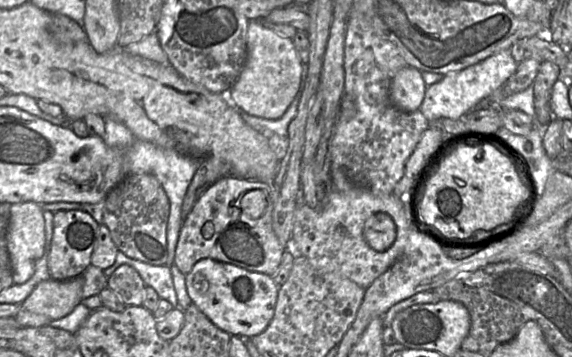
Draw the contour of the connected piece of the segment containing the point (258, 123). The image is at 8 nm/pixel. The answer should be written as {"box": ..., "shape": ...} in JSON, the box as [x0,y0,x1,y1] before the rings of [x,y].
{"box":[240,64,308,140],"shape":[[[302,64],[302,76],[299,89],[286,112],[278,119],[266,119],[240,112],[243,120],[256,130],[260,131],[267,137],[277,135],[285,137],[288,140],[288,128],[294,117],[296,116],[298,105],[305,88],[308,76],[308,64]]]}

